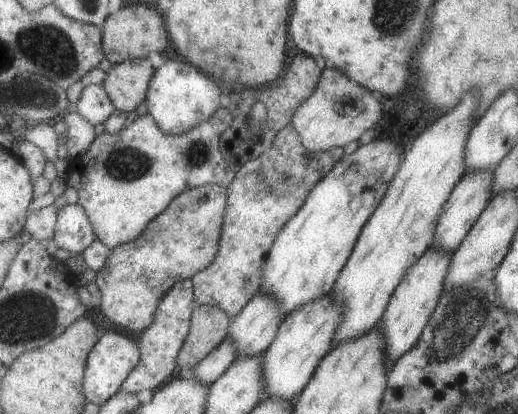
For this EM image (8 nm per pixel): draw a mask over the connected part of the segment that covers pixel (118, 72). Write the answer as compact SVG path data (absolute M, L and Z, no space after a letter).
M148 58L113 65L102 83L115 109L128 113L144 102L155 69Z

